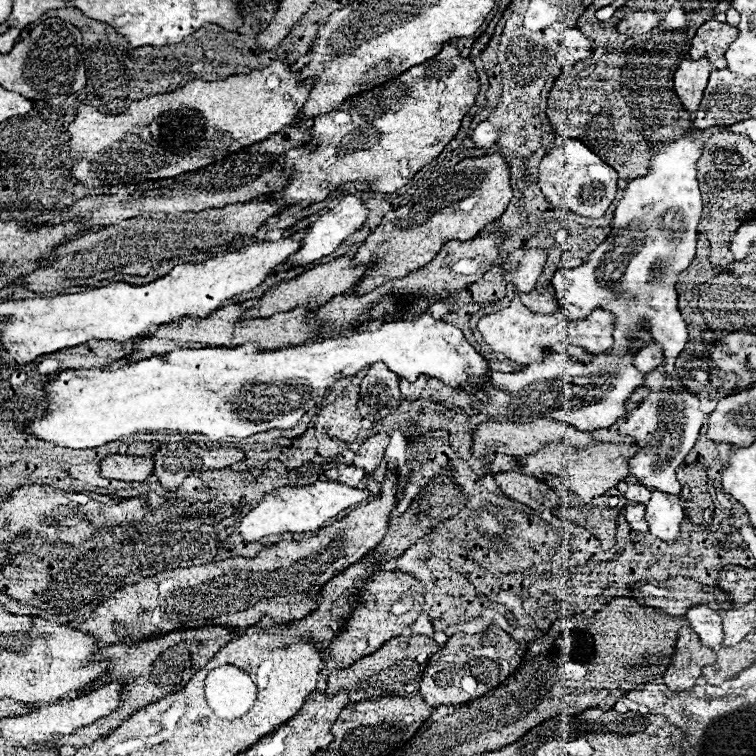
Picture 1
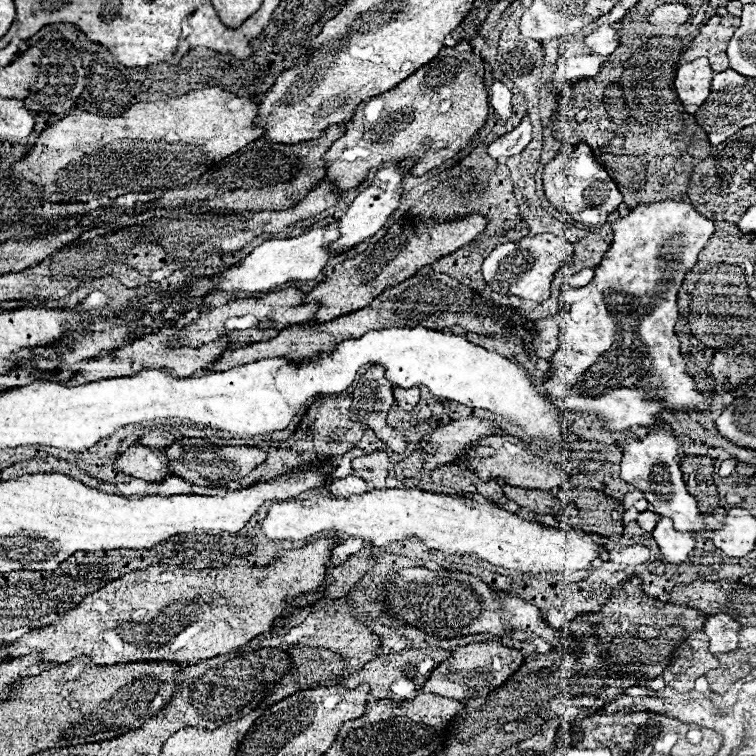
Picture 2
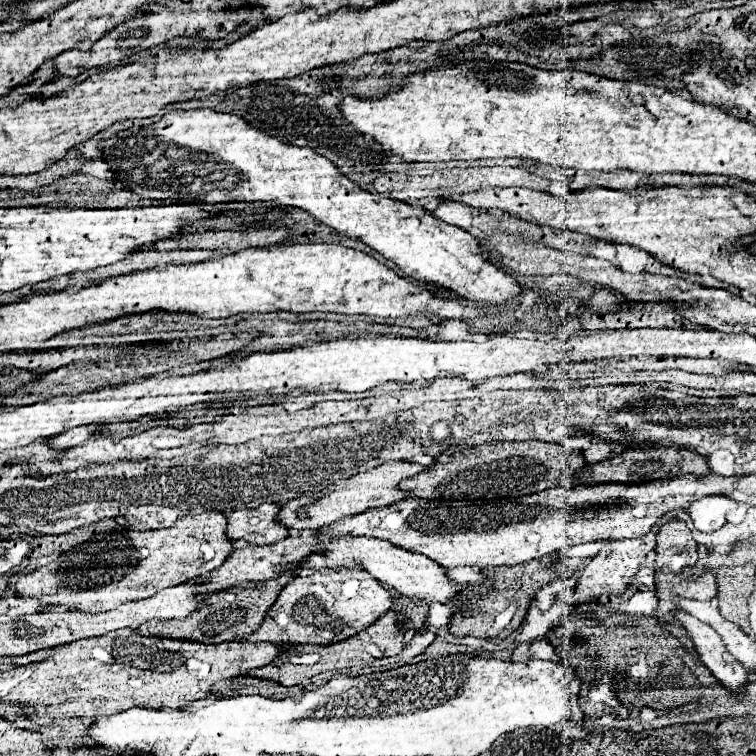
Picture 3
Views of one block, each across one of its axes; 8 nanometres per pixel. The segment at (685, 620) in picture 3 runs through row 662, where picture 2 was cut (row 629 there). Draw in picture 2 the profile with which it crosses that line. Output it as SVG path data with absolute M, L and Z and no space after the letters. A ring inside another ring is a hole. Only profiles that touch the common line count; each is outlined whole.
M714 614L706 620L704 624L704 632L710 638L710 652L720 656L720 654L728 654L734 652L738 648L738 632L740 632L740 624L726 616L726 614Z

